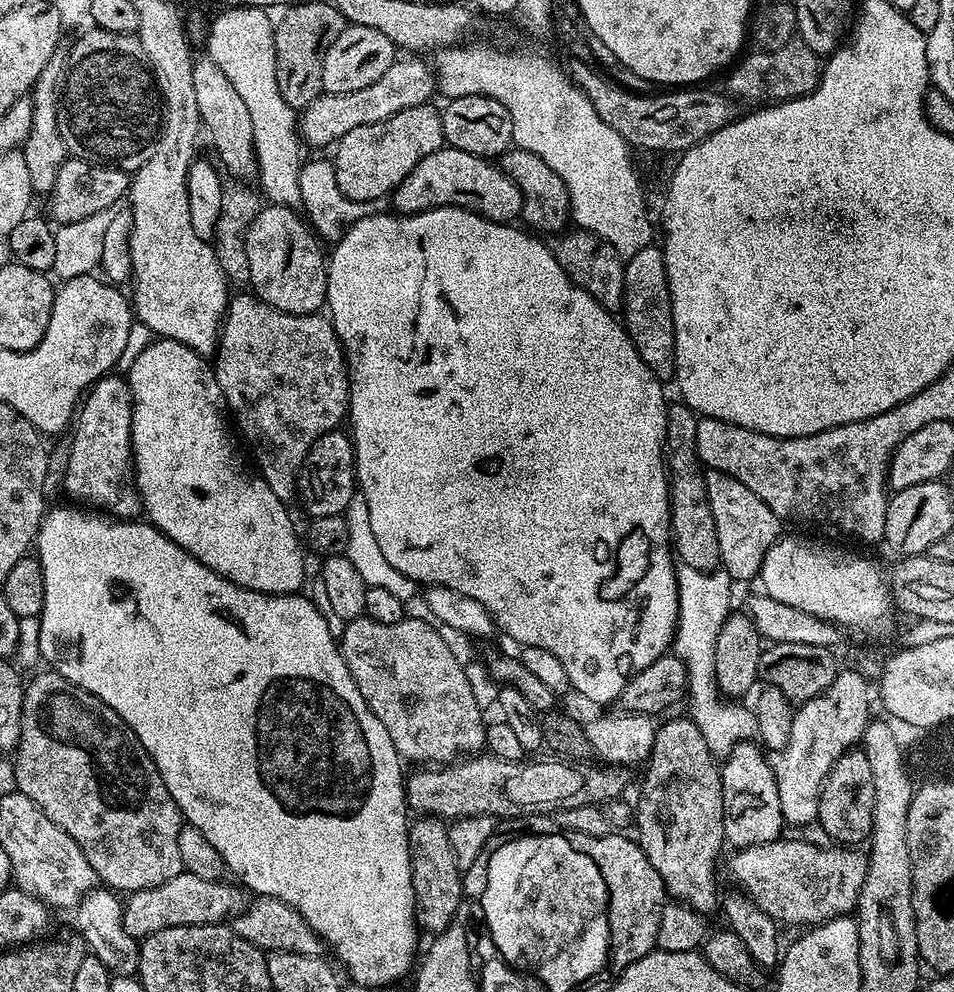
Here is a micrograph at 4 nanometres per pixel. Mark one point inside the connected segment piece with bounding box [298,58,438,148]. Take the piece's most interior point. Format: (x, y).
(409, 82)

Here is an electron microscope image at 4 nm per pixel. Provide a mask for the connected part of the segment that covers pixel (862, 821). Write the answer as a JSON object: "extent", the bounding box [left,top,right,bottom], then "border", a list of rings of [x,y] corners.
{"extent":[818,750,874,846],"border":[[[863,750],[844,752],[824,779],[818,806],[818,824],[837,845],[856,846],[859,840],[867,841],[871,837],[873,822],[874,777],[870,775],[870,762],[866,762]]]}

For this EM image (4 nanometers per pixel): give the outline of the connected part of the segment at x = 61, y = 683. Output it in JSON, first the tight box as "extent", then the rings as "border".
{"extent":[14,670,184,894],"border":[[[44,670],[41,676],[27,681],[22,702],[20,740],[14,749],[14,784],[26,798],[30,798],[86,854],[86,862],[94,866],[97,881],[116,894],[131,894],[162,882],[170,882],[184,871],[178,851],[178,834],[182,827],[180,808],[170,798],[158,766],[146,754],[142,742],[94,694],[74,686],[56,672]]]}

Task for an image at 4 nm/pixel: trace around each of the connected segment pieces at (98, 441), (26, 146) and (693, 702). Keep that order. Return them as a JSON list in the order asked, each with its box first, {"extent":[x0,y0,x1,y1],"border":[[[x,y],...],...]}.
[{"extent":[63,374,141,520],"border":[[[120,374],[101,376],[88,389],[74,416],[76,437],[72,440],[72,449],[68,452],[68,460],[63,465],[65,478],[63,491],[73,496],[73,501],[84,506],[91,506],[118,520],[134,520],[141,515],[140,492],[134,483],[132,462],[132,391],[127,379]]]},{"extent":[22,51,69,194],"border":[[[63,51],[50,54],[50,62],[42,66],[42,74],[38,74],[36,84],[30,90],[32,101],[32,117],[30,118],[30,134],[22,146],[26,166],[30,173],[30,186],[33,193],[47,194],[51,192],[58,178],[58,170],[69,159],[66,146],[62,142],[62,134],[58,130],[58,106],[60,105],[60,90],[64,83],[66,56]]]},{"extent":[673,563,756,760],"border":[[[679,563],[676,569],[676,585],[679,590],[679,618],[676,623],[676,634],[673,640],[673,655],[683,661],[687,667],[688,691],[686,702],[690,704],[689,719],[692,719],[699,730],[702,738],[706,741],[707,749],[710,750],[713,759],[723,760],[732,751],[732,748],[739,743],[751,741],[756,736],[756,719],[751,709],[734,700],[724,700],[717,686],[717,678],[714,674],[715,643],[718,642],[719,631],[725,618],[731,615],[732,587],[734,581],[732,576],[723,568],[712,572],[704,572]]]}]

